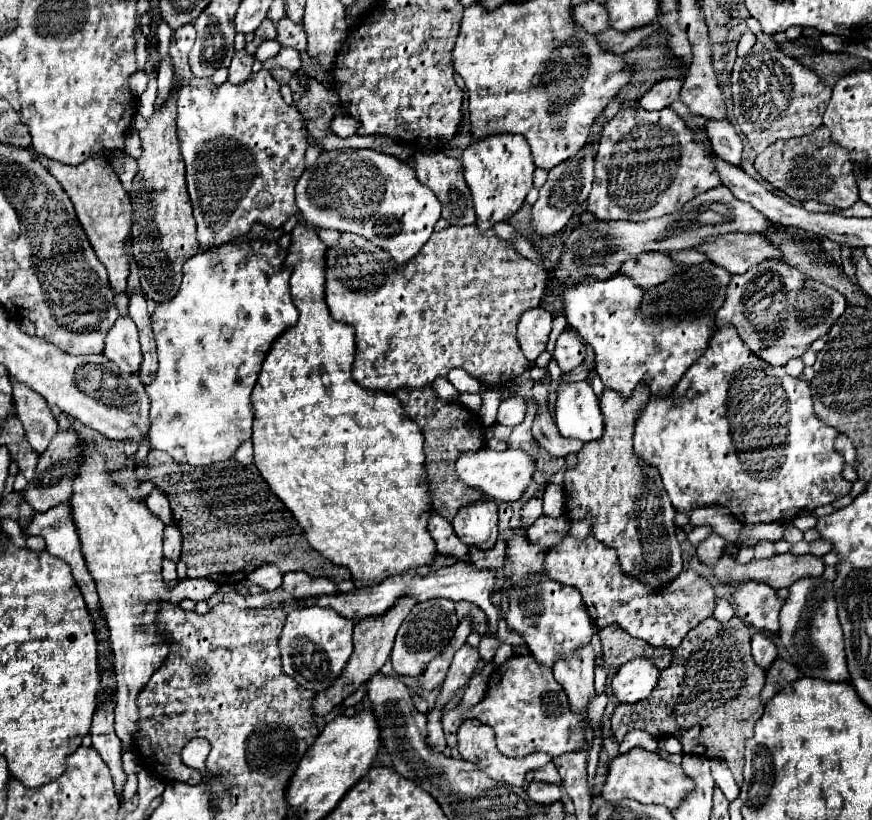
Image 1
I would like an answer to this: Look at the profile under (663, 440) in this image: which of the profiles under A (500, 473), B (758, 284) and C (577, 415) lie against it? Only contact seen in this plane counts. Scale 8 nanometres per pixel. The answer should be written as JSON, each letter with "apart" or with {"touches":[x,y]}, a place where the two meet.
{"A":"apart","B":{"touches":[748,346]},"C":"apart"}

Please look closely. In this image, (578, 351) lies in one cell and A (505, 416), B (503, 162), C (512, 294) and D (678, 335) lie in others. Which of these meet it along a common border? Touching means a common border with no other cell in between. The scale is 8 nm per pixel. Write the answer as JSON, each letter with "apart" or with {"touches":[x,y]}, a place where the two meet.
{"A":"apart","B":"apart","C":"apart","D":{"touches":[578,333]}}

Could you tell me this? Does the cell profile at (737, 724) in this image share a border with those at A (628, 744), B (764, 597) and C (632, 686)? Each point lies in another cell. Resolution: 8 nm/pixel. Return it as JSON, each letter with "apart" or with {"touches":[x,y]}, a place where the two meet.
{"A":{"touches":[641,730]},"B":{"touches":[745,622]},"C":{"touches":[647,697]}}

